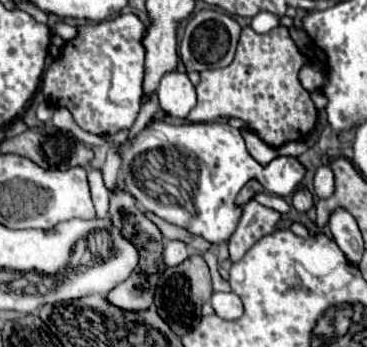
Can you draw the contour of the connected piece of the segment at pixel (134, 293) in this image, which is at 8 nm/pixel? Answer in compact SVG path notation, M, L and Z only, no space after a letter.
M127 279L106 295L106 301L127 312L149 309L154 300L145 300L145 287L142 285L142 289L138 289L138 284L140 279Z

